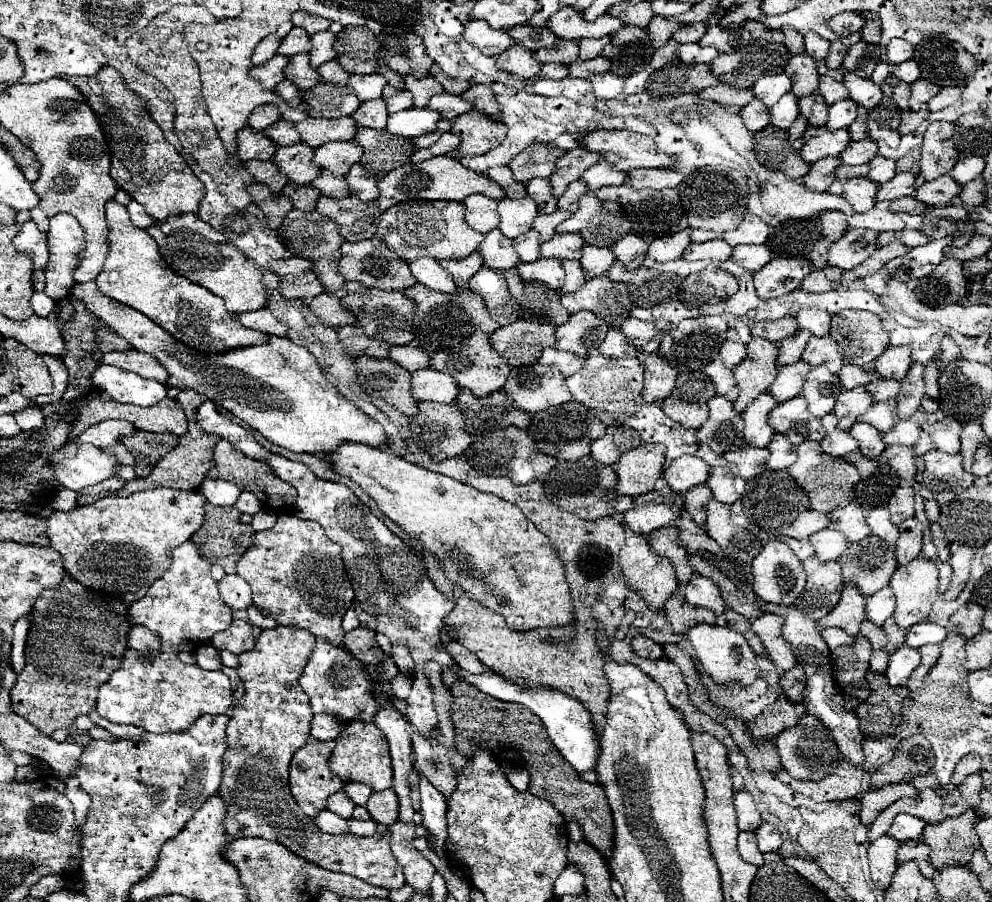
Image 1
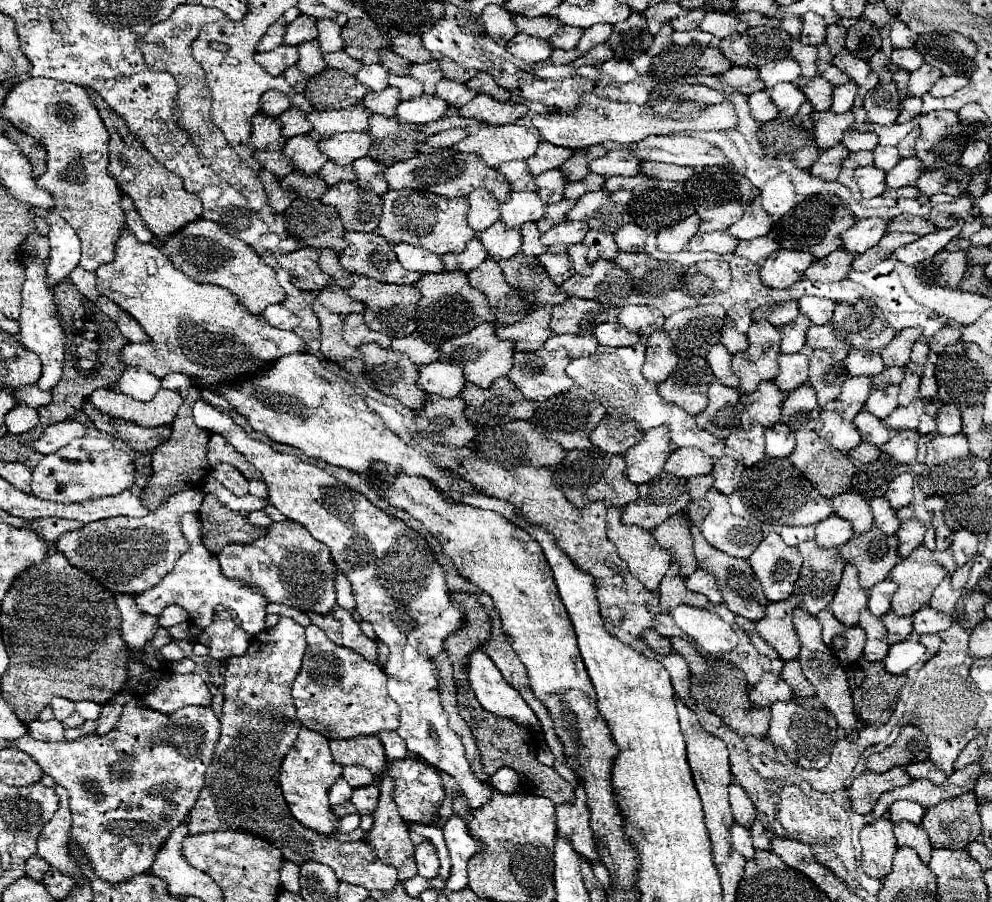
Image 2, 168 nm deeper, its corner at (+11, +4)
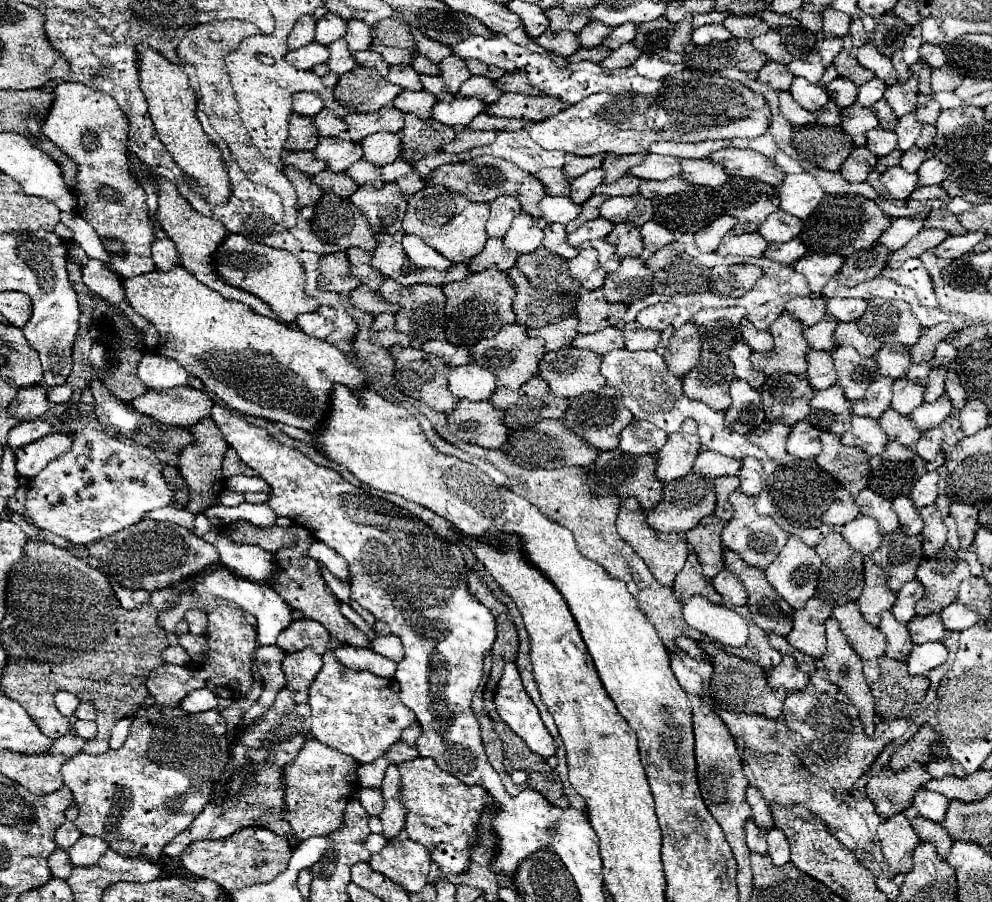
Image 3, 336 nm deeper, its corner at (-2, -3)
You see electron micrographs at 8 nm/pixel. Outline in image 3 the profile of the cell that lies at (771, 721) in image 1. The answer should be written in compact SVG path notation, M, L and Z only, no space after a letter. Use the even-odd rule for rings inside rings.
M784 656L782 662L768 674L768 684L772 688L786 688L790 692L804 690L808 682L810 674L800 670L800 666L796 664L796 660L792 660L792 656Z

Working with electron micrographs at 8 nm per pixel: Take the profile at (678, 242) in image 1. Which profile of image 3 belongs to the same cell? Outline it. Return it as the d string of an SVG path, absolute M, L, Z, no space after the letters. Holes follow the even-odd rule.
M730 214L720 216L718 220L714 220L710 226L706 226L704 230L700 230L696 234L696 246L702 252L714 252L720 246L720 240L738 224L738 220Z

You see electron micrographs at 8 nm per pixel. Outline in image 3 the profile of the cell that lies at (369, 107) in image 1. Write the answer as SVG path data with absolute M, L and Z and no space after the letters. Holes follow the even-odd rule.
M420 90L420 92L402 92L394 98L392 104L406 114L412 112L420 118L432 118L432 108L434 108L436 102L438 100L430 92Z

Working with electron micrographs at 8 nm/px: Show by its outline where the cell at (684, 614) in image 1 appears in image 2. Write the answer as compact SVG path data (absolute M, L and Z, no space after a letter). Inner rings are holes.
M673 561L669 571L665 573L665 577L661 579L661 585L659 585L659 603L661 603L661 609L665 613L671 613L671 609L675 609L675 605L695 605L699 609L705 609L709 605L707 597L705 595L699 595L699 593L689 593L685 589L685 579L679 575L679 565Z

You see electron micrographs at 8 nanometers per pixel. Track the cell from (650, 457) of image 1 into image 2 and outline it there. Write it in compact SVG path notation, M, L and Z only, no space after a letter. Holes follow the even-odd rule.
M657 427L645 433L641 443L627 449L623 455L625 459L625 473L627 479L635 485L647 483L663 471L667 457L671 455L671 441L667 439L667 427Z

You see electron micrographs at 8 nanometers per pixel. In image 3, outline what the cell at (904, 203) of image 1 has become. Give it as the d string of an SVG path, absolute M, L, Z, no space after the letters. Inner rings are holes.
M940 184L938 186L928 186L928 188L916 188L912 194L910 194L910 198L914 198L914 200L930 200L930 198L940 198L940 200L948 200L948 194L944 192L944 188L940 188Z

